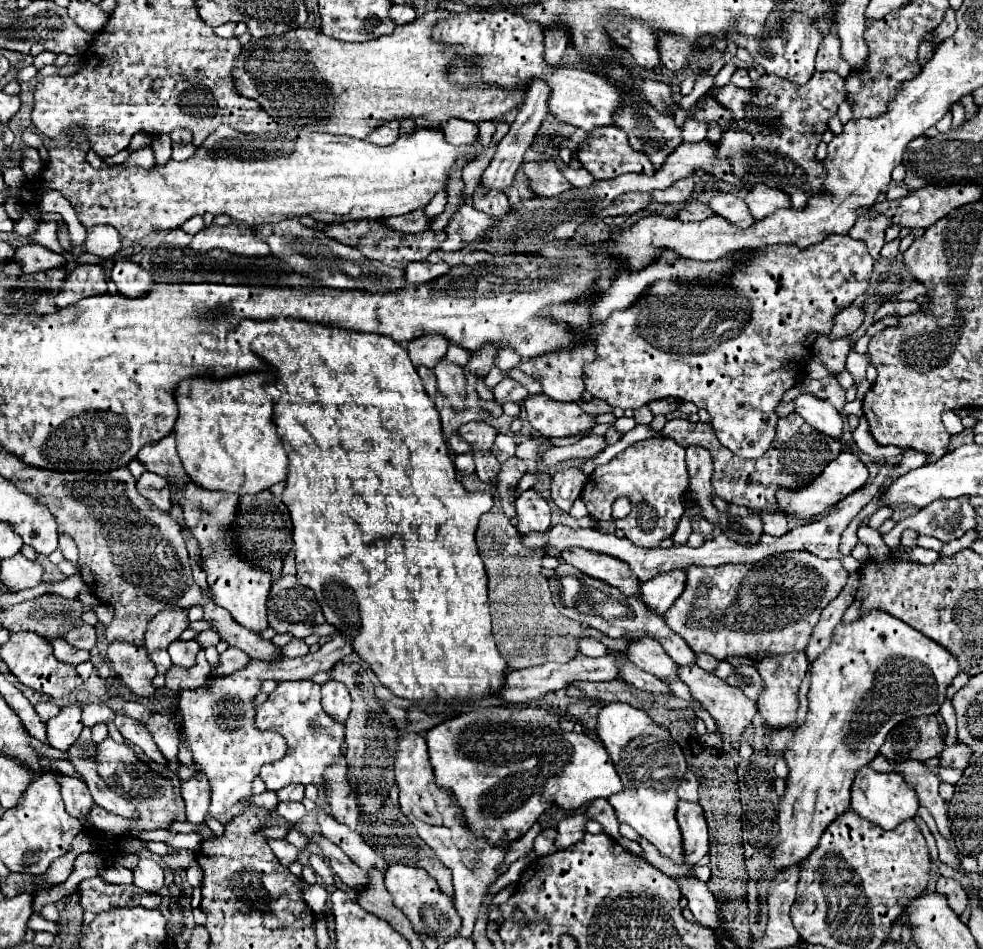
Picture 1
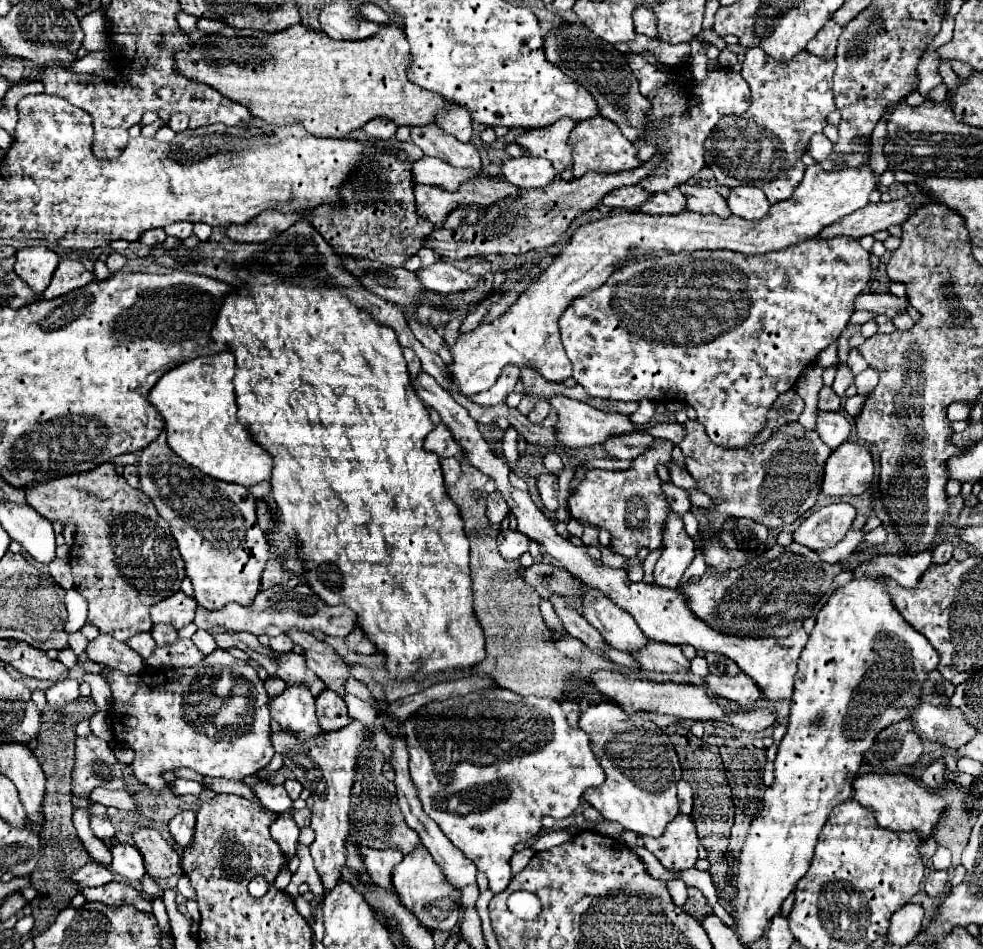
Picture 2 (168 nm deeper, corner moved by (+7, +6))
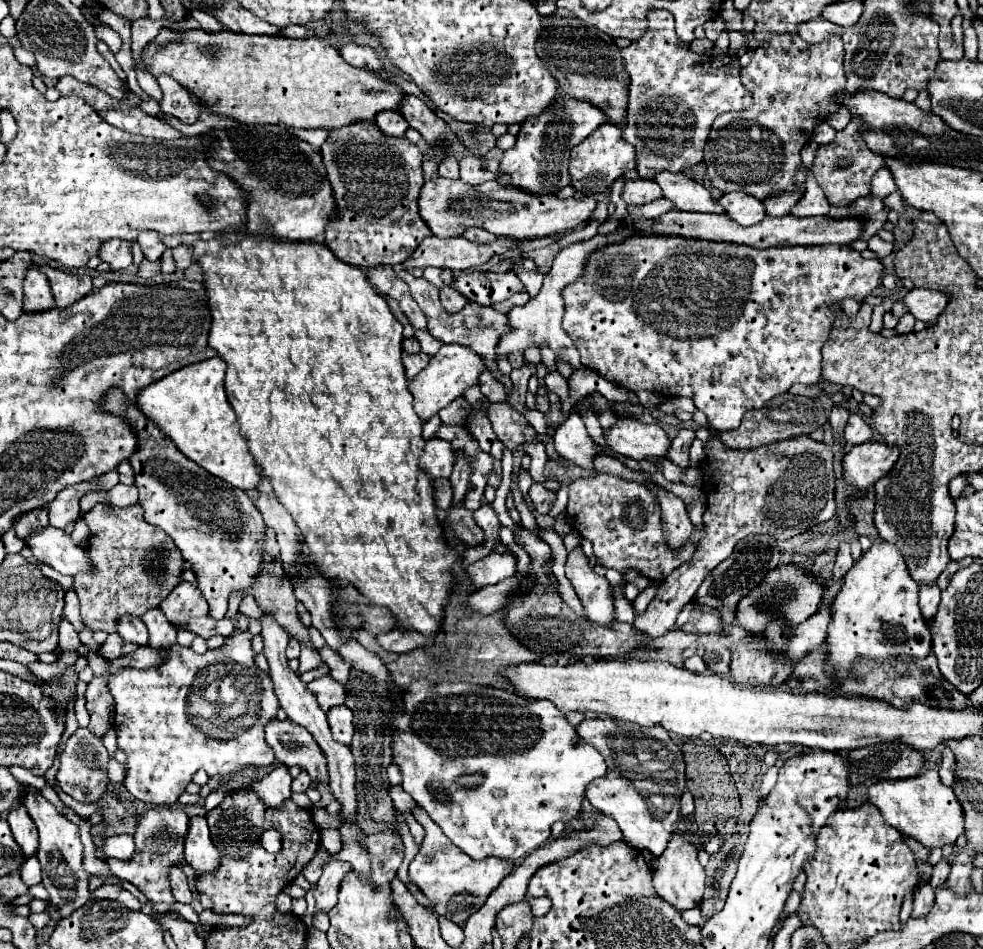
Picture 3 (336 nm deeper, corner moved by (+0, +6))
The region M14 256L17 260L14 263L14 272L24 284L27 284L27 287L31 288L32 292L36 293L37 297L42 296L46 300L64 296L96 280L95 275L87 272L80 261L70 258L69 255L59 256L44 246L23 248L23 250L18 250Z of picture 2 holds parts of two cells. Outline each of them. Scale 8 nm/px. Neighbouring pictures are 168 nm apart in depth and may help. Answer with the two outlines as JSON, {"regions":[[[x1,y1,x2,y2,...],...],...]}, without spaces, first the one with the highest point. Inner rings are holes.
{"regions":[[[44,246,23,248,14,256,17,260,14,263,14,272,37,297,41,296,50,284,61,256]],[[64,255,60,257,59,265,53,272,50,284,47,285,41,296,46,300,55,299,77,288,83,288,93,280,96,280,95,275,87,272,80,261]]]}

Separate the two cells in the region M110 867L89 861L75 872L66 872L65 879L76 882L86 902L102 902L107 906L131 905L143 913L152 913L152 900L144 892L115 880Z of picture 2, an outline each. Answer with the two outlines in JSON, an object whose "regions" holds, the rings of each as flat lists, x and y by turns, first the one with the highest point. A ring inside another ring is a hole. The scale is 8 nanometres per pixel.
{"regions":[[[89,861,85,866,75,872,66,872,65,879,76,882,78,888,83,889,85,887,103,886,114,881,115,877,110,867,99,864,98,862]],[[112,881,103,886,85,887,80,889,86,902,102,902,107,906,131,905,143,913,152,913,152,900,148,900,144,892,138,892,135,888,122,884,120,881]]]}

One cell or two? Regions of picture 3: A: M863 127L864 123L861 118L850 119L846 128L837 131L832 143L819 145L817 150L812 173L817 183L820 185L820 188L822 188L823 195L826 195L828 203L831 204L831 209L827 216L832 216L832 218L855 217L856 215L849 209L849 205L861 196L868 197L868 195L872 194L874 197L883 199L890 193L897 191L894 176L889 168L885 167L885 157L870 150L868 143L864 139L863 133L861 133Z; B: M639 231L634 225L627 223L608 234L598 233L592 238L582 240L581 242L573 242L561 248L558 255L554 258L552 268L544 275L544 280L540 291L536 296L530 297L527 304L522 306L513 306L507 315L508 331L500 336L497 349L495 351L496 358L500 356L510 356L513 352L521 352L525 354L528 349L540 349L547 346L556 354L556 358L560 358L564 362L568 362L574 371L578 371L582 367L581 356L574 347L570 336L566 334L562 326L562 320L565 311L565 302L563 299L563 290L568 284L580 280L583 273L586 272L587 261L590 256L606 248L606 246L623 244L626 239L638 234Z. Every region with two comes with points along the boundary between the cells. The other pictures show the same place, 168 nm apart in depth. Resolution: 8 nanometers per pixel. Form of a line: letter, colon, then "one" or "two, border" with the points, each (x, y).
A: two, border (884, 167), (872, 177), (870, 181), (871, 193)
B: one

